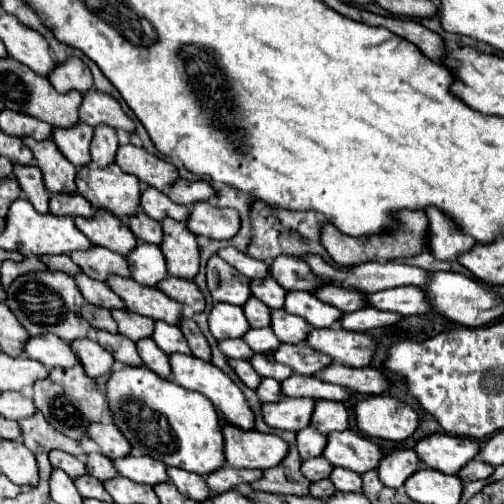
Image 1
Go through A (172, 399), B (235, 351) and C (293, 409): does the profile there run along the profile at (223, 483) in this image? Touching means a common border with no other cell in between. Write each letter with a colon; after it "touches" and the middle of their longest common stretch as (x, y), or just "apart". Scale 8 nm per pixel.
A: touches (214, 470)
B: apart
C: apart

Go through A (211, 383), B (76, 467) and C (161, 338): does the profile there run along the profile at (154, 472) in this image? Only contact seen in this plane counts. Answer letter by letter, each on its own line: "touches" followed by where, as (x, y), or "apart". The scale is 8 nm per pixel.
A: apart
B: apart
C: apart

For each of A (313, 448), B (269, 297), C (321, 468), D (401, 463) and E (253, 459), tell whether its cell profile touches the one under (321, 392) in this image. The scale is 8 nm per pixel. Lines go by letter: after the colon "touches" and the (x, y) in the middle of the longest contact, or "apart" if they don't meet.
A: apart
B: apart
C: apart
D: apart
E: apart

